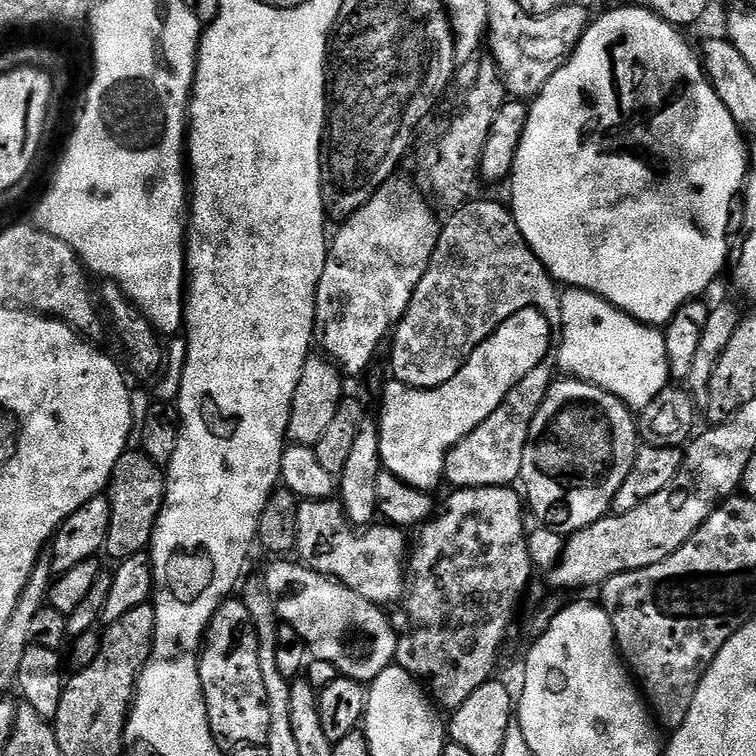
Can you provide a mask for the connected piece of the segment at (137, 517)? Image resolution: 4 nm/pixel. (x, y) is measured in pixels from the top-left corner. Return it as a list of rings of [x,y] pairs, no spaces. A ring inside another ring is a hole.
[[[125,450],[122,458],[118,458],[106,489],[110,502],[110,534],[106,534],[103,551],[109,552],[116,562],[128,560],[139,552],[149,551],[152,535],[164,505],[165,469],[155,464],[143,450],[132,451]]]

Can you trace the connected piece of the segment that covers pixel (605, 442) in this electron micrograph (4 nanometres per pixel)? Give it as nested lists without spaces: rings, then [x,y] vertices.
[[[556,378],[547,385],[545,392],[548,393],[545,396],[543,393],[542,399],[535,405],[532,421],[526,424],[528,437],[518,457],[518,480],[524,483],[522,492],[531,515],[533,512],[543,527],[571,534],[609,515],[614,494],[618,494],[622,482],[626,482],[626,474],[630,474],[630,466],[634,466],[638,424],[633,409],[625,406],[614,394],[587,384],[585,380]]]

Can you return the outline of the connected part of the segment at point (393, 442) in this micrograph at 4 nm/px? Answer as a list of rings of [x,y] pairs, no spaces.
[[[537,308],[518,310],[518,314],[510,314],[506,322],[502,322],[481,344],[466,358],[462,370],[437,388],[412,388],[403,384],[401,380],[389,379],[384,393],[380,396],[380,416],[378,427],[380,429],[380,463],[383,471],[394,474],[402,482],[415,488],[436,490],[444,480],[444,463],[448,451],[456,444],[461,444],[465,438],[473,435],[477,430],[483,429],[486,421],[493,419],[499,408],[505,407],[504,399],[526,374],[536,372],[540,363],[547,358],[554,348],[554,333],[546,314]]]

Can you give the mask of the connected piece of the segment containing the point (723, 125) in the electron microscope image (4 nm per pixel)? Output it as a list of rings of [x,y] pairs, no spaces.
[[[641,6],[641,8],[612,8],[609,12],[602,13],[597,20],[595,17],[589,23],[583,38],[578,42],[578,46],[572,51],[572,57],[545,82],[544,89],[531,101],[528,109],[526,130],[522,134],[522,142],[518,146],[518,154],[514,158],[514,166],[512,167],[512,175],[510,177],[510,185],[512,184],[511,214],[518,222],[518,230],[522,230],[522,238],[526,238],[530,250],[534,250],[534,254],[546,266],[546,270],[551,274],[553,280],[570,288],[581,288],[587,292],[598,294],[602,298],[606,298],[606,302],[610,302],[618,310],[630,314],[634,319],[641,320],[644,324],[651,324],[653,326],[667,326],[670,318],[674,318],[674,314],[683,304],[689,304],[693,298],[703,297],[705,295],[703,292],[719,278],[720,271],[723,268],[725,271],[726,265],[728,264],[728,253],[730,251],[730,232],[728,236],[728,227],[731,224],[733,227],[734,224],[734,216],[732,220],[732,203],[735,200],[737,203],[738,197],[744,191],[744,179],[748,177],[748,148],[746,147],[746,143],[744,144],[745,133],[742,131],[740,125],[736,123],[736,119],[730,114],[730,110],[726,108],[726,102],[722,102],[722,98],[718,96],[714,90],[714,86],[708,81],[708,75],[704,72],[704,66],[697,49],[695,52],[688,45],[687,38],[680,32],[683,31],[677,25],[664,20],[657,12],[652,11],[647,6]]]

